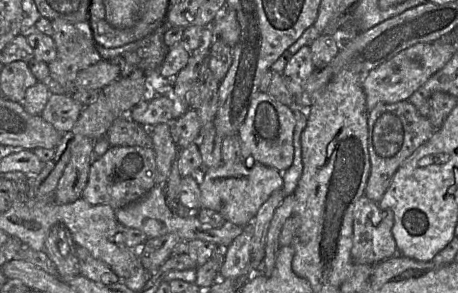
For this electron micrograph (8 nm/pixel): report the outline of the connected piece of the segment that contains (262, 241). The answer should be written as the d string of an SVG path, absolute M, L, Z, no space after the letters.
M281 189L275 190L261 205L252 220L253 237L251 240L252 262L255 269L260 269L265 256L267 232L275 210L282 203L285 194Z

